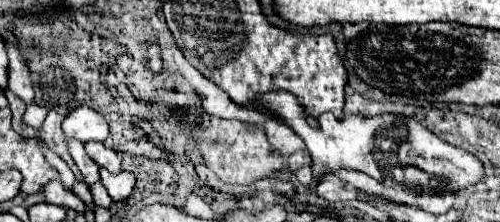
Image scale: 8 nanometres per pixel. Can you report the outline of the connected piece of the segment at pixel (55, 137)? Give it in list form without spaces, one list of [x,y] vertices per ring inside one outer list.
[[[49,111],[49,115],[47,115],[45,121],[43,121],[43,127],[41,127],[43,139],[45,139],[45,143],[49,145],[49,149],[55,151],[55,153],[69,165],[69,169],[75,173],[75,177],[81,179],[81,173],[79,173],[75,161],[73,161],[71,155],[67,153],[65,137],[63,137],[63,131],[61,131],[61,121],[63,121],[63,115],[59,115],[57,111]]]

